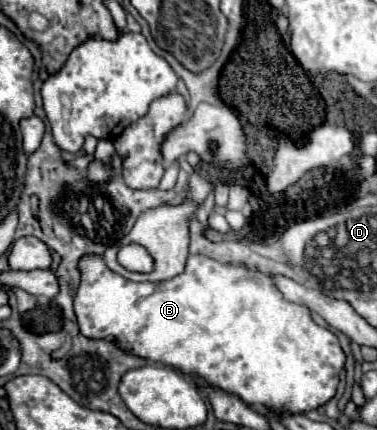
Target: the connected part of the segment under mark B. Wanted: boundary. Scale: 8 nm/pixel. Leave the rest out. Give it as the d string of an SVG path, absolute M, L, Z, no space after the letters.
M82 256L82 260L78 260L78 270L80 270L80 288L76 290L76 296L74 296L74 312L76 312L76 318L78 318L78 326L80 326L80 332L86 336L86 338L92 338L92 340L102 340L102 338L112 338L118 348L122 348L124 352L134 352L134 356L140 356L140 358L150 358L152 362L160 362L164 366L170 366L182 374L190 374L190 376L198 376L198 378L204 378L206 384L210 384L212 388L218 388L218 390L224 390L228 394L234 394L238 396L240 400L244 400L246 404L264 404L276 412L290 412L290 414L300 414L300 412L308 412L308 410L314 410L318 406L322 406L324 402L328 402L334 394L336 394L336 388L338 388L338 372L344 368L344 362L346 362L346 356L338 344L338 338L328 330L328 328L322 328L318 326L312 318L310 318L310 310L306 306L300 306L300 304L294 304L294 302L288 302L276 288L276 284L272 282L272 278L260 270L254 270L254 268L246 268L244 264L222 264L218 260L212 260L208 256L188 256L188 262L186 262L186 270L182 274L178 274L176 278L170 278L170 280L164 280L164 282L132 282L132 280L126 280L124 276L112 272L104 258L102 256Z

